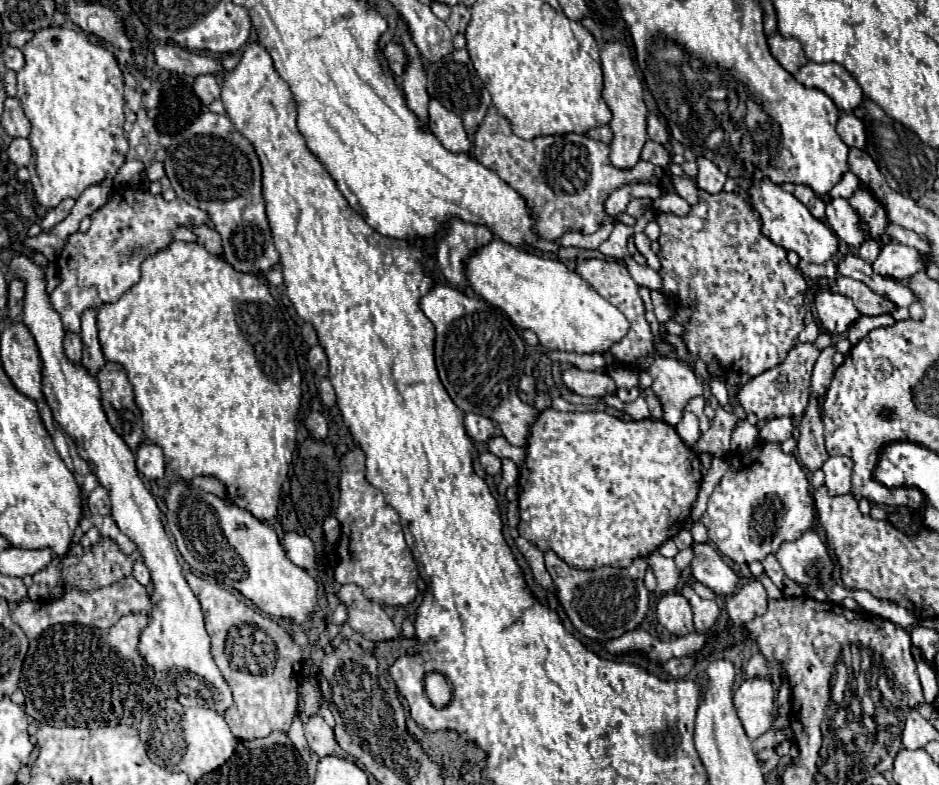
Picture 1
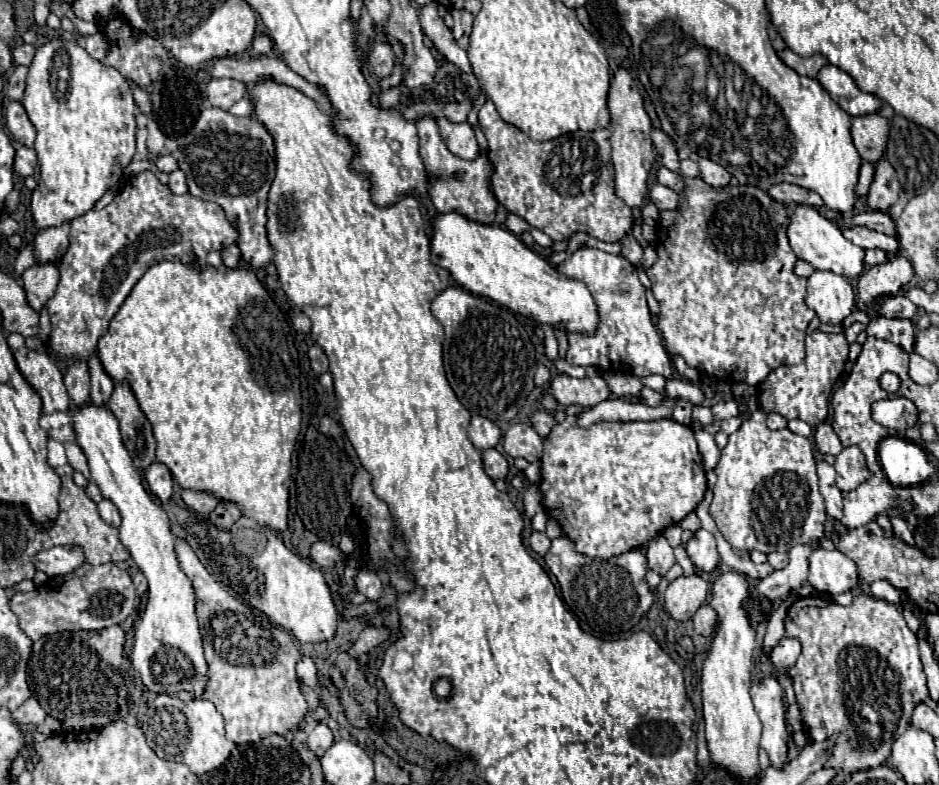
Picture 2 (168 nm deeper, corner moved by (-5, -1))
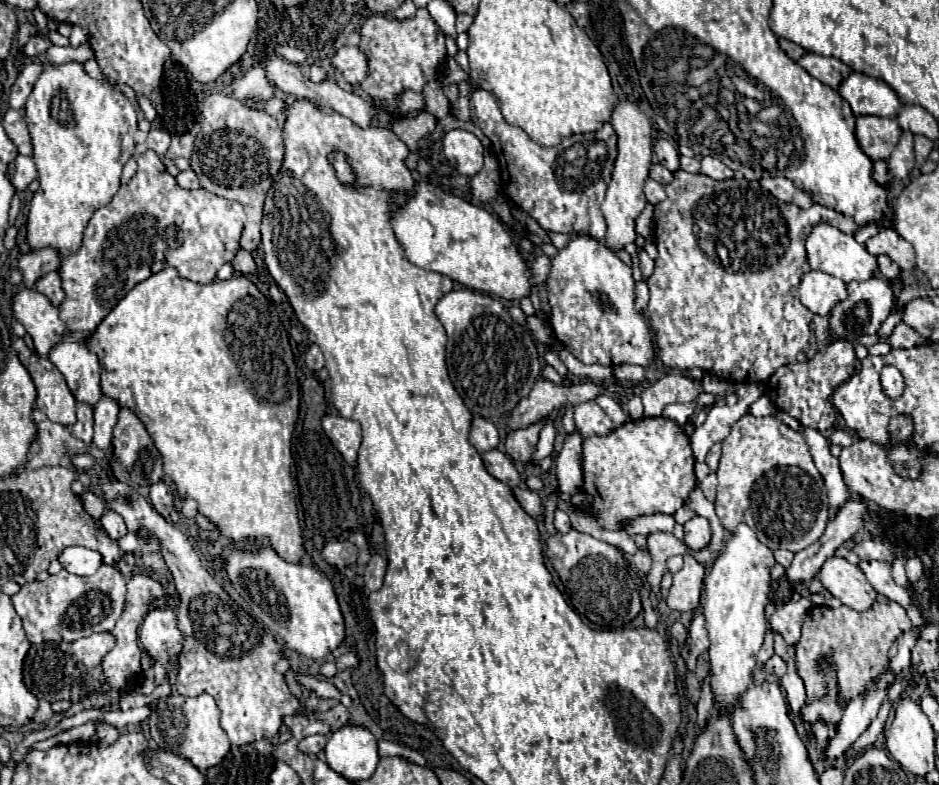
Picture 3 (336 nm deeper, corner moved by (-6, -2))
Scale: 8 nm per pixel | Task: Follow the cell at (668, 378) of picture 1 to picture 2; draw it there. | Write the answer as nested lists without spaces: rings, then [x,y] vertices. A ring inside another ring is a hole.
[[[581,247],[567,261],[557,265],[557,271],[561,275],[567,275],[569,279],[583,281],[591,291],[599,313],[599,325],[595,333],[567,335],[569,349],[565,359],[569,365],[591,365],[599,367],[601,371],[611,369],[615,373],[631,373],[637,377],[671,377],[671,359],[651,321],[651,313],[645,301],[645,287],[637,279],[635,267],[625,257],[611,255],[593,247]]]

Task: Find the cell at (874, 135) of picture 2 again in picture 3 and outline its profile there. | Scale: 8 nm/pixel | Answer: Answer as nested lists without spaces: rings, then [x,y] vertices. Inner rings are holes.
[[[858,116],[856,118],[856,140],[860,150],[870,160],[888,160],[894,150],[894,136],[896,144],[902,136],[902,130],[894,118],[880,118],[880,116]]]

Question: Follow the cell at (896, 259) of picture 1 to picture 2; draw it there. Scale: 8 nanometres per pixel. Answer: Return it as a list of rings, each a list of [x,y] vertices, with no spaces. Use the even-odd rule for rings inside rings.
[[[901,253],[889,255],[889,261],[865,271],[857,281],[857,309],[869,309],[887,295],[897,295],[915,275],[913,265]]]

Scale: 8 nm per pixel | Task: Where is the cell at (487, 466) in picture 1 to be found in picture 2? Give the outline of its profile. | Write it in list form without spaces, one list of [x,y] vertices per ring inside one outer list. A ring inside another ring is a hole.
[[[487,449],[483,453],[483,465],[485,465],[485,473],[493,481],[501,481],[509,473],[509,463],[507,463],[507,459],[497,449]]]

